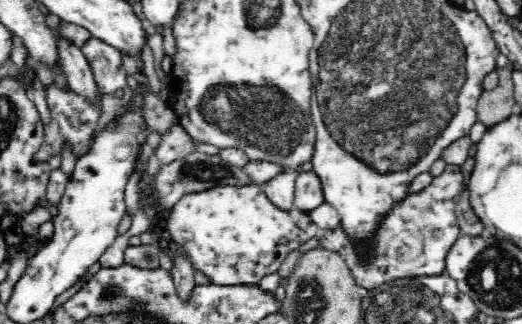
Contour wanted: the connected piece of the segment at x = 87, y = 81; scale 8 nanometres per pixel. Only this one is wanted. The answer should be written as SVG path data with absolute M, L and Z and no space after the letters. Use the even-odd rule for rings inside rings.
M57 36L57 52L60 71L64 74L68 87L85 97L89 104L100 104L98 85L81 47L76 47L70 39Z

